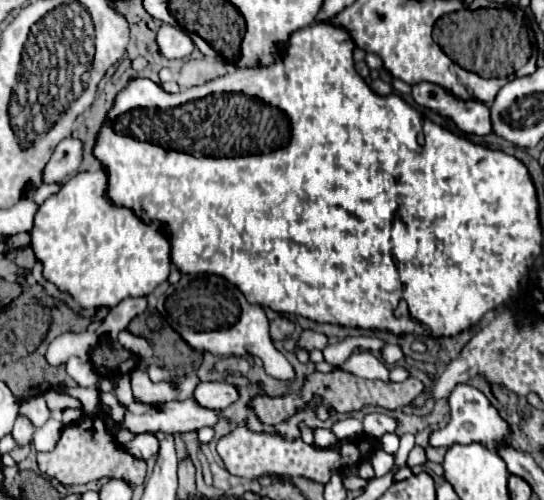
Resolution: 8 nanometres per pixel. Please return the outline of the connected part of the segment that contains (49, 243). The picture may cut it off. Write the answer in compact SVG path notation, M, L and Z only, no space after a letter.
M105 170L81 172L69 178L57 194L47 198L39 206L31 230L31 248L37 262L43 264L43 276L53 282L61 292L71 294L83 310L97 310L101 306L113 308L125 298L149 296L161 282L167 280L171 270L169 240L153 224L143 224L131 210L113 206L105 198L105 190Z

